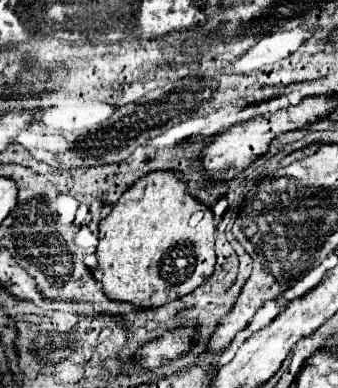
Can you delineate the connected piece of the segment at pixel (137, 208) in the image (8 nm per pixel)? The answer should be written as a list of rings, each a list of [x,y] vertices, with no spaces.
[[[154,170],[136,180],[114,204],[112,212],[100,224],[100,244],[96,248],[100,270],[104,272],[102,286],[108,298],[132,302],[138,308],[154,308],[168,304],[196,290],[214,272],[214,212],[188,192],[188,182],[182,172]]]

